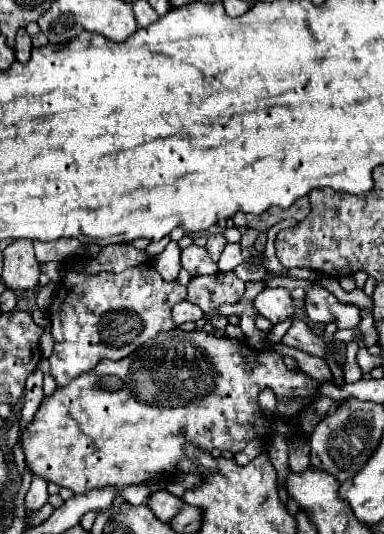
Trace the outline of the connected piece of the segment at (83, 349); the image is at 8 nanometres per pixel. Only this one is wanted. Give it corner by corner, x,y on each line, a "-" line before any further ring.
152,263
136,265
122,273
96,273
96,277
88,277
84,273
66,273
64,281
58,285
56,297
48,309
54,337
54,351
50,355
50,375
56,385
68,385
80,373
90,373
104,359
120,361
134,353
142,343
156,337
160,331
174,329
174,321
170,317
170,309
186,299
186,287
174,283
166,283

